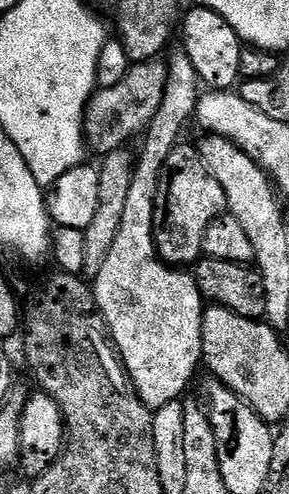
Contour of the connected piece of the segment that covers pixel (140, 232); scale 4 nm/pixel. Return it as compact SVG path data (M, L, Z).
M183 48L173 49L167 55L166 65L168 67L168 75L166 76L166 92L162 96L162 105L158 107L158 113L154 115L154 120L150 120L147 130L142 135L144 143L140 146L140 154L135 155L134 161L136 167L134 168L134 176L130 180L130 193L126 199L126 209L122 215L122 224L118 227L118 236L114 239L114 244L110 247L110 256L106 256L106 264L102 264L102 272L98 272L98 276L94 279L94 293L96 296L96 303L100 309L100 317L103 318L105 326L108 327L108 336L112 339L113 346L116 347L116 353L120 355L120 360L124 364L124 369L128 372L128 379L134 384L134 388L138 392L138 396L142 400L142 404L146 404L148 409L155 412L158 408L162 408L162 404L170 404L177 400L183 399L189 393L188 385L192 382L192 377L196 374L196 369L201 369L202 359L204 353L202 352L202 316L206 309L206 303L200 297L200 289L196 283L195 277L187 269L169 266L159 258L156 252L156 245L154 244L154 204L158 196L158 180L162 176L162 168L166 164L166 159L170 156L170 152L174 152L174 148L181 145L184 134L184 125L187 122L191 123L196 117L196 109L200 103L200 96L202 93L202 81L196 68L194 68L193 61Z

